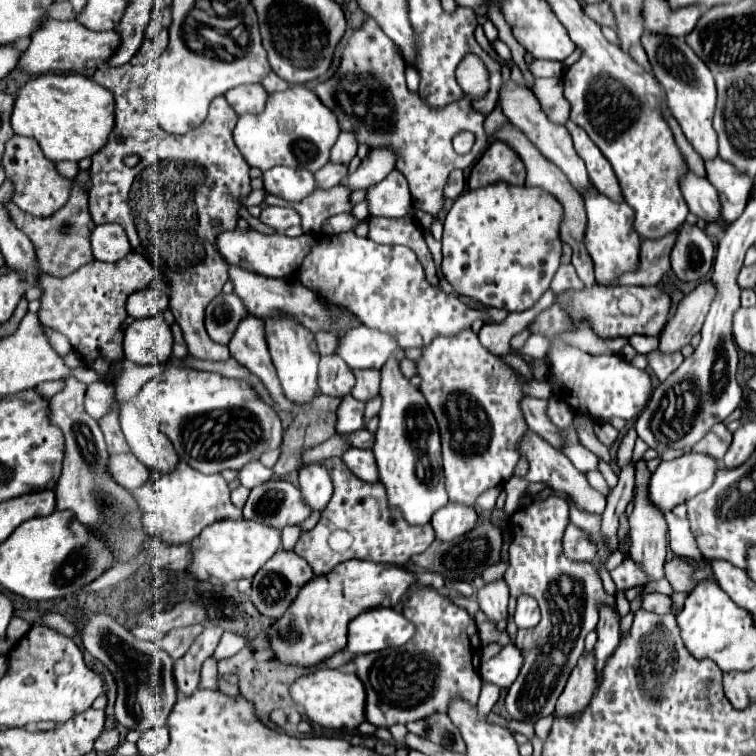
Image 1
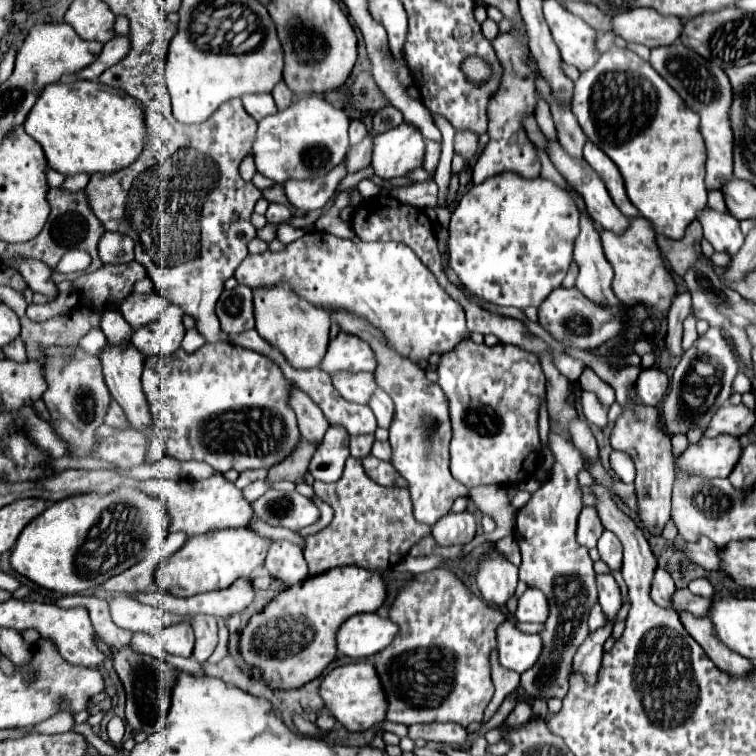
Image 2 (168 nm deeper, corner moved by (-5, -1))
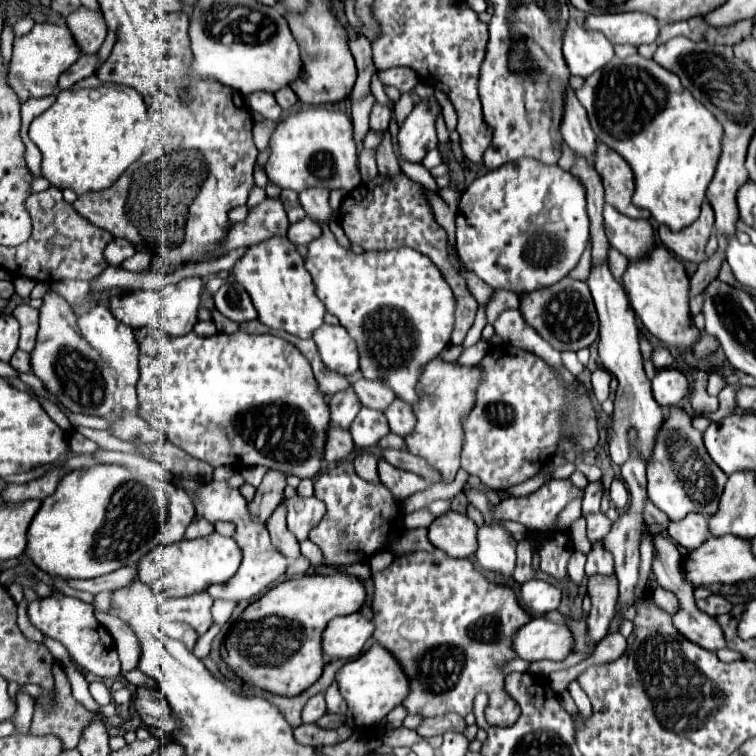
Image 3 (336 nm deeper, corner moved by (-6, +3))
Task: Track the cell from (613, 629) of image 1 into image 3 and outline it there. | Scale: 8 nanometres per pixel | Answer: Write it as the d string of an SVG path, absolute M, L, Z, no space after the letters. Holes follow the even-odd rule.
M599 541L593 545L593 551L587 555L585 573L587 573L587 577L593 577L593 575L611 577L611 575L615 575L615 573L613 573L613 557L611 557L611 553L607 553L607 551L601 547Z

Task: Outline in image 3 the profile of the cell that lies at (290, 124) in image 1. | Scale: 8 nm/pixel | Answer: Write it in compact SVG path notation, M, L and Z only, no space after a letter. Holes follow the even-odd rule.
M325 105L295 109L275 125L269 137L269 161L265 171L269 181L297 193L311 185L327 189L337 187L347 193L359 187L361 175L357 171L357 147L349 115Z

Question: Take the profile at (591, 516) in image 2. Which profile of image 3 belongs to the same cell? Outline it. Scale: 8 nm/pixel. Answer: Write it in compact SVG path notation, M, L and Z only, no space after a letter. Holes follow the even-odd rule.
M589 483L585 487L585 497L583 497L583 515L589 513L599 513L599 501L601 501L601 493L599 493L599 483Z

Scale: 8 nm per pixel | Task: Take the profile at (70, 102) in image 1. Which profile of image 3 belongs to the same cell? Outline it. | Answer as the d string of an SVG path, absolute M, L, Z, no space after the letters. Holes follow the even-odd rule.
M96 75L77 82L70 89L59 91L55 103L31 121L29 139L39 147L43 155L43 177L59 189L71 187L77 195L85 191L107 189L133 161L137 161L145 153L155 153L155 159L163 153L159 131L155 129L151 119L147 123L147 109L143 97L139 97L139 93L127 85L101 83Z

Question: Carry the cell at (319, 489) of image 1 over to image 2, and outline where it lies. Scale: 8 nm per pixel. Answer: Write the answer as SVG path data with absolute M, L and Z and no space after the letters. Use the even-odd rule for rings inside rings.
M330 425L324 437L324 443L316 449L310 461L310 473L318 481L338 481L346 459L350 457L348 449L350 435L342 425Z

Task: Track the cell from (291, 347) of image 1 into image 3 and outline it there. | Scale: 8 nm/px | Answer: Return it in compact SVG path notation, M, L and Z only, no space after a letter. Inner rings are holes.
M273 237L251 245L249 251L235 263L233 275L247 289L259 313L259 321L271 329L283 329L295 337L311 339L315 329L323 325L325 305L315 297L311 275L303 265L303 257L287 237Z

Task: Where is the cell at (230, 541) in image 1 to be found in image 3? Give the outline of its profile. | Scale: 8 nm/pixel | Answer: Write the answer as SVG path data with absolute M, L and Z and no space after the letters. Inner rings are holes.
M213 531L207 537L199 539L183 539L171 545L159 545L149 551L139 561L139 581L149 585L155 593L163 597L189 597L205 591L213 583L227 583L235 575L243 561L243 551L235 543L233 537L219 535Z

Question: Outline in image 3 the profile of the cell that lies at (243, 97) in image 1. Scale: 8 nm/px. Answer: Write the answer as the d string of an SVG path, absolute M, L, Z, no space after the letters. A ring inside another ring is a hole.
M255 91L251 95L247 95L247 105L255 111L261 113L263 117L271 119L271 121L279 121L283 109L279 109L279 103L275 101L273 93L267 91Z

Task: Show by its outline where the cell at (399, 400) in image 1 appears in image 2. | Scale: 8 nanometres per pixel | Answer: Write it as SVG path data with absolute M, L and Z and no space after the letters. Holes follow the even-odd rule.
M330 313L332 321L340 325L346 333L356 333L358 337L366 339L376 353L378 367L376 367L376 381L378 385L392 397L396 405L394 421L390 425L390 445L392 445L392 465L396 471L408 481L408 491L414 505L414 517L418 523L434 525L440 517L444 517L454 499L466 495L466 487L456 481L448 469L450 463L450 413L448 413L448 399L444 391L426 379L426 373L414 361L394 353L386 341L376 333L376 329L362 321L360 317L348 317L348 313Z

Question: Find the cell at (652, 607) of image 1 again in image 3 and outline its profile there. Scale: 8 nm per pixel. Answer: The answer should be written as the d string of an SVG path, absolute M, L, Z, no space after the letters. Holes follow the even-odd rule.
M711 595L707 599L699 599L697 601L697 607L701 611L705 611L707 615L713 615L713 617L723 615L723 613L729 613L733 609L733 605L725 597L721 597L721 595Z

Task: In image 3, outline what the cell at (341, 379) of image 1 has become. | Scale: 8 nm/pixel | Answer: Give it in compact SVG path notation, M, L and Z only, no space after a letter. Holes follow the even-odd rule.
M359 377L351 383L351 387L355 389L355 395L359 397L361 405L371 407L371 409L385 411L389 407L389 403L395 399L393 389L389 385L385 385L383 381L371 381L371 379Z

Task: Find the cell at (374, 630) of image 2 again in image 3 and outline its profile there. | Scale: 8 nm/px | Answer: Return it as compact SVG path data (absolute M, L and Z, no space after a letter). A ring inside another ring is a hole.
M361 613L335 617L323 633L323 653L339 659L355 659L373 631L375 623Z

